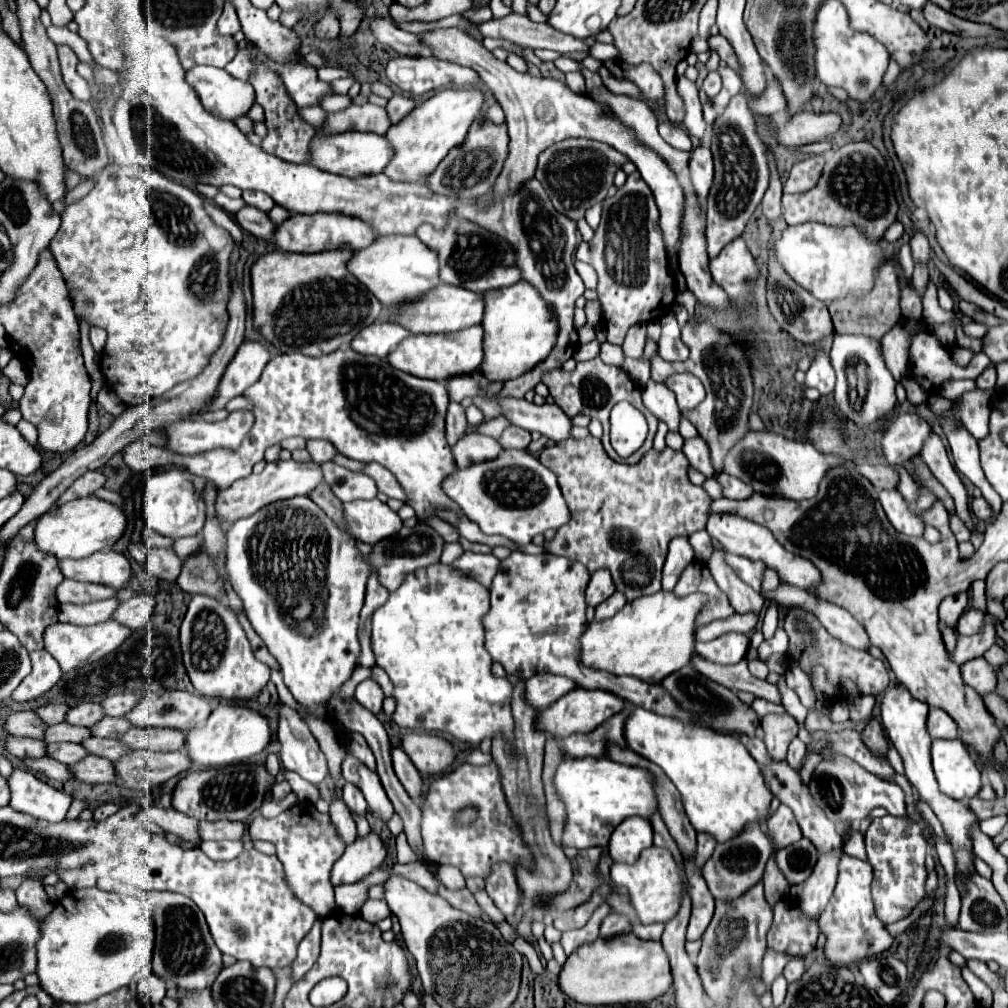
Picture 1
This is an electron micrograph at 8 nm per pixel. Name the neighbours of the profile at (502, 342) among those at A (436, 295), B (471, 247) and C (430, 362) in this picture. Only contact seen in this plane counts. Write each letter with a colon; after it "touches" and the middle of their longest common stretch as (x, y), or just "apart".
A: touches (484, 308)
B: touches (502, 287)
C: touches (482, 348)

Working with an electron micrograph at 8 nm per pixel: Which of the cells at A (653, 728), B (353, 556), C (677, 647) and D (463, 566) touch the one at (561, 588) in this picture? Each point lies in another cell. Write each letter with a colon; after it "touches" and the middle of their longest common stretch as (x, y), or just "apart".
A: touches (662, 714)
B: apart
C: touches (605, 669)
D: touches (495, 575)

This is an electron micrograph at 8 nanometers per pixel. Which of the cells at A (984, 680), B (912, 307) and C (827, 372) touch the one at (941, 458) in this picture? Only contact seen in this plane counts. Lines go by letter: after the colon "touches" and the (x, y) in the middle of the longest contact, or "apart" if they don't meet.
A: apart
B: apart
C: apart

